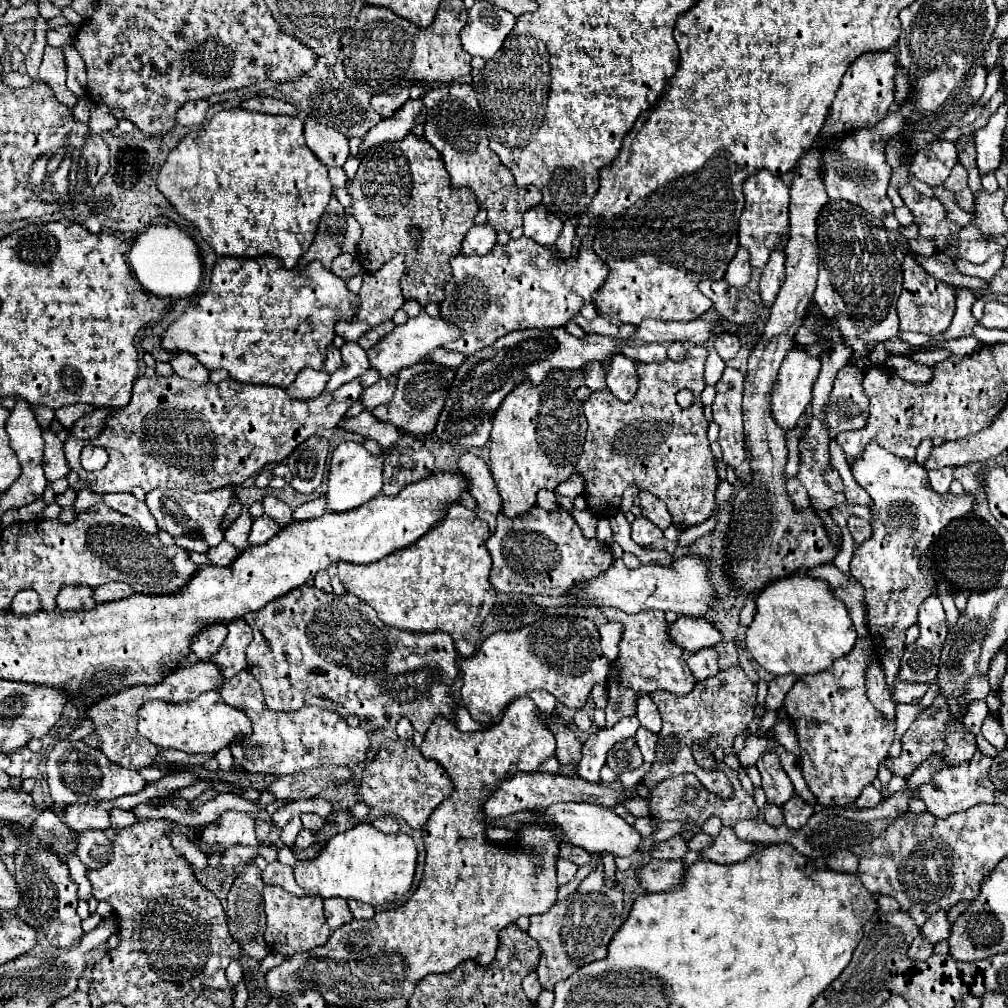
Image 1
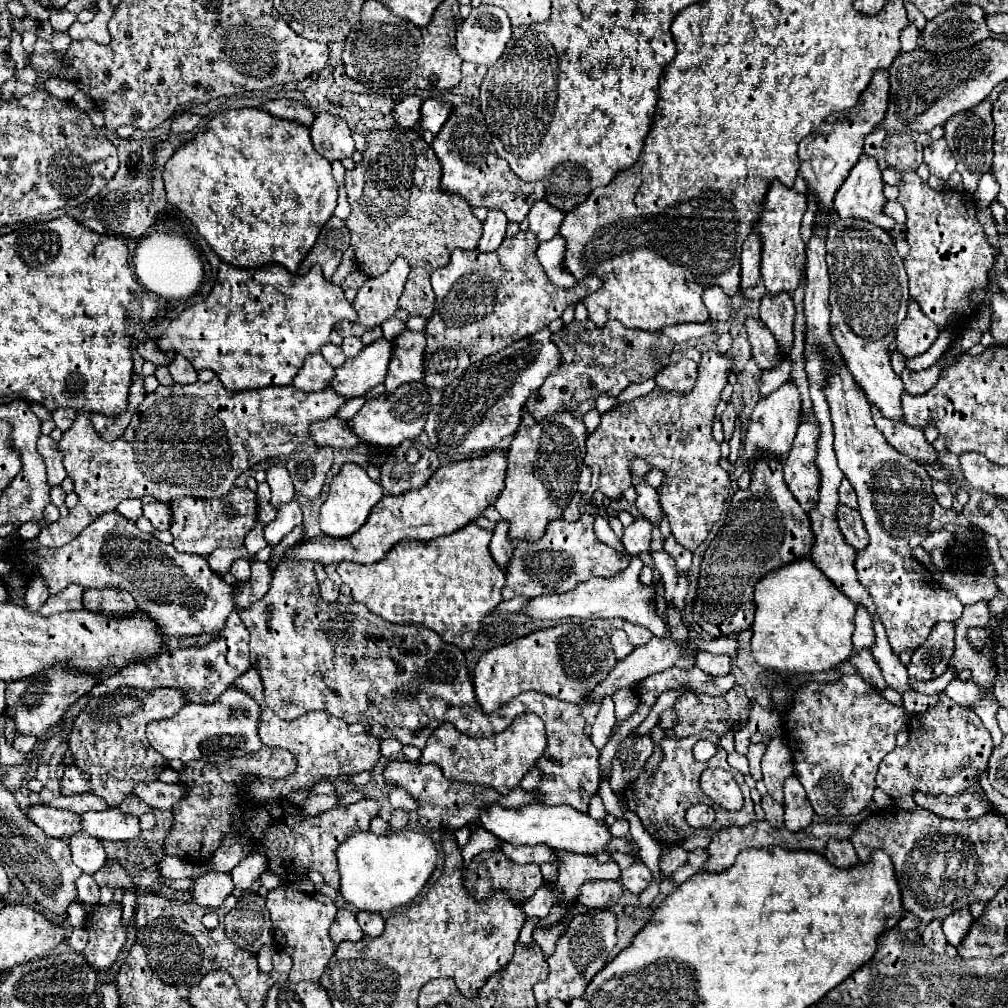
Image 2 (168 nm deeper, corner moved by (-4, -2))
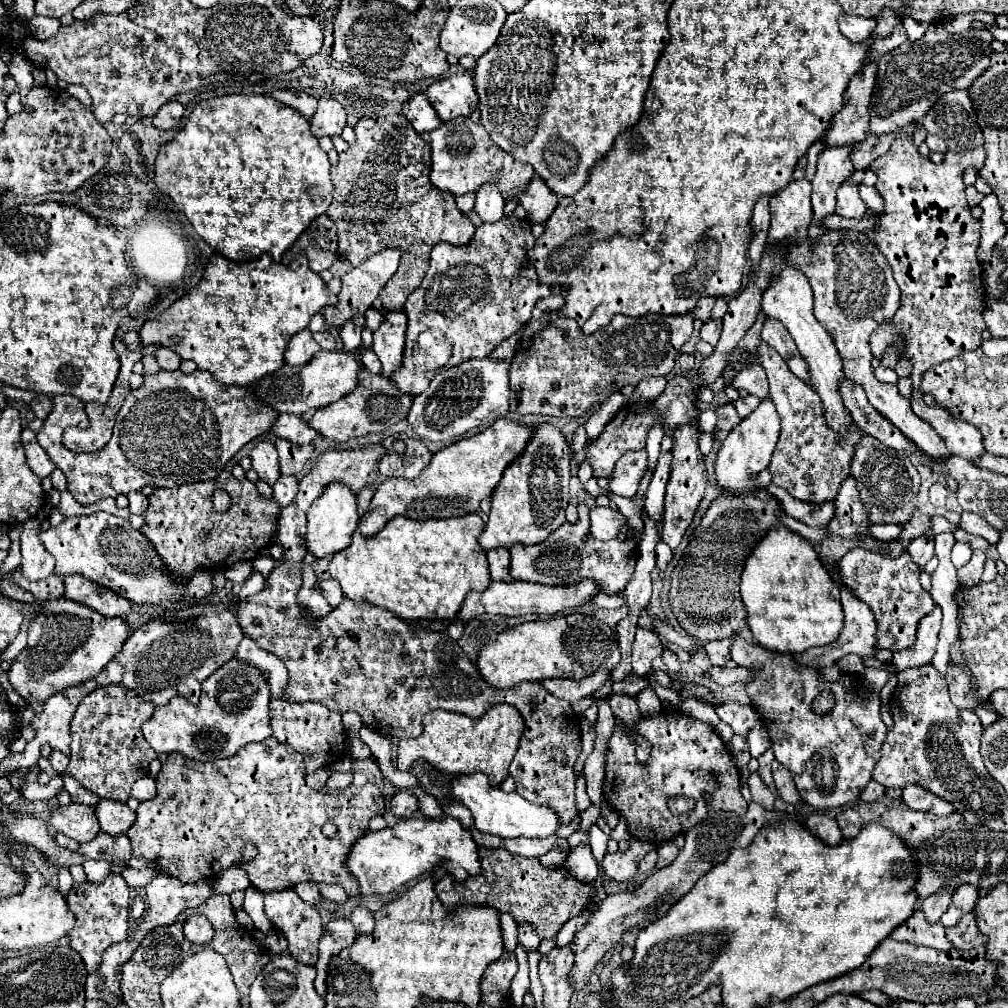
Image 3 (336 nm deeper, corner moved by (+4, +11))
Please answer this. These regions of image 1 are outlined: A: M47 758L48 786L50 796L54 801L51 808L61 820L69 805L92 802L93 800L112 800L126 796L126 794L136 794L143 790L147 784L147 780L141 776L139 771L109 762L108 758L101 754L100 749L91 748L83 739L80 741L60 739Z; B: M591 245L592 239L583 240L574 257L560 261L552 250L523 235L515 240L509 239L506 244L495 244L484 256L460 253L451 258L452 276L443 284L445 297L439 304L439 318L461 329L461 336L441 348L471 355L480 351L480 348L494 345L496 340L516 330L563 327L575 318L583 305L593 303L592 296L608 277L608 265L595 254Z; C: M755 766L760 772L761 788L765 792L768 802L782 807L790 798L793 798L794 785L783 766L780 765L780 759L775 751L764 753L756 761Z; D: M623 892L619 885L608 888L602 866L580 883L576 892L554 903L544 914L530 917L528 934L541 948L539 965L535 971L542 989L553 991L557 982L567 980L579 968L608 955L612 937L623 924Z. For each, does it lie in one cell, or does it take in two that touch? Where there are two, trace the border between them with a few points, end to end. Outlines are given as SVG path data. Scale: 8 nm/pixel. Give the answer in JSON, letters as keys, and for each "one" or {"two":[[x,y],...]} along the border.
{"A":"one","B":"one","C":"one","D":"one"}

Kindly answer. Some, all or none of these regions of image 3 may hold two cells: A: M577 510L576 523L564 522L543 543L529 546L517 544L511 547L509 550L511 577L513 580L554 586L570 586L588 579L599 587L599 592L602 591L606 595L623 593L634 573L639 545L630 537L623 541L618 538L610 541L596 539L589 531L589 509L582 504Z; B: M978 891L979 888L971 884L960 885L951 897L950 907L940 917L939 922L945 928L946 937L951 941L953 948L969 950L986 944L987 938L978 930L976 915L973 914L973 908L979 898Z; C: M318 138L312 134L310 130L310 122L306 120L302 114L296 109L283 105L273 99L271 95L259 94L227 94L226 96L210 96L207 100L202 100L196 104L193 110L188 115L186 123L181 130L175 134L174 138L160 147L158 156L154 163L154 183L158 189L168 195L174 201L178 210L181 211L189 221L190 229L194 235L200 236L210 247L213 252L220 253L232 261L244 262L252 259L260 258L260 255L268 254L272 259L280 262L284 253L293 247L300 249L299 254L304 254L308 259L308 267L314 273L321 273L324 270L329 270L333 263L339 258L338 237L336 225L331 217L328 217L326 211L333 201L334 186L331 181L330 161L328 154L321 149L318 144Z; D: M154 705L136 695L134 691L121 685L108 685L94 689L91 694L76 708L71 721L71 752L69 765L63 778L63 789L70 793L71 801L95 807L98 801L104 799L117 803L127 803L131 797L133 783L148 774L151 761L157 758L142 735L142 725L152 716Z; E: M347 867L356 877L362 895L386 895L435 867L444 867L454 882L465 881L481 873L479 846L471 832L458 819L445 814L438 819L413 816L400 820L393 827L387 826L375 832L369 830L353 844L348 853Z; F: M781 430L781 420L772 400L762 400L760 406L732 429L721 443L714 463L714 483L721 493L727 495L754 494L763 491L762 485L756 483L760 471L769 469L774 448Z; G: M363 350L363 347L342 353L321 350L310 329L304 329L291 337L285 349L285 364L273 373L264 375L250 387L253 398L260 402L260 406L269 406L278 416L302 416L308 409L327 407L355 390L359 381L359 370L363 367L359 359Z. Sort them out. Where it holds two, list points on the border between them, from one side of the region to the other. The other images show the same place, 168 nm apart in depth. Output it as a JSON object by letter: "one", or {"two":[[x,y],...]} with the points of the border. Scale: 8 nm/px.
{"A":"one","B":{"two":[[972,912],[967,912],[951,926],[945,928]]},"C":{"two":[[325,214],[323,213],[316,217],[297,237],[295,242]]},"D":{"two":[[68,775],[85,788],[101,799]]},"E":"one","F":"one","G":{"two":[[320,349],[310,360],[301,365],[285,364]]}}

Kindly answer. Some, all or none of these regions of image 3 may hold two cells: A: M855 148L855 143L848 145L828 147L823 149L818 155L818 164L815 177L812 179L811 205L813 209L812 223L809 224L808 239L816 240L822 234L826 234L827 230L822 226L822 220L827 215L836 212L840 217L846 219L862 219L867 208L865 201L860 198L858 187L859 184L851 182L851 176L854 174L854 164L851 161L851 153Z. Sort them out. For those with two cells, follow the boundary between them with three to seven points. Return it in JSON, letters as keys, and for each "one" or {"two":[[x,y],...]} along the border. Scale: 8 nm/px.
{"A":{"two":[[850,180],[846,179],[836,190],[835,211]]}}

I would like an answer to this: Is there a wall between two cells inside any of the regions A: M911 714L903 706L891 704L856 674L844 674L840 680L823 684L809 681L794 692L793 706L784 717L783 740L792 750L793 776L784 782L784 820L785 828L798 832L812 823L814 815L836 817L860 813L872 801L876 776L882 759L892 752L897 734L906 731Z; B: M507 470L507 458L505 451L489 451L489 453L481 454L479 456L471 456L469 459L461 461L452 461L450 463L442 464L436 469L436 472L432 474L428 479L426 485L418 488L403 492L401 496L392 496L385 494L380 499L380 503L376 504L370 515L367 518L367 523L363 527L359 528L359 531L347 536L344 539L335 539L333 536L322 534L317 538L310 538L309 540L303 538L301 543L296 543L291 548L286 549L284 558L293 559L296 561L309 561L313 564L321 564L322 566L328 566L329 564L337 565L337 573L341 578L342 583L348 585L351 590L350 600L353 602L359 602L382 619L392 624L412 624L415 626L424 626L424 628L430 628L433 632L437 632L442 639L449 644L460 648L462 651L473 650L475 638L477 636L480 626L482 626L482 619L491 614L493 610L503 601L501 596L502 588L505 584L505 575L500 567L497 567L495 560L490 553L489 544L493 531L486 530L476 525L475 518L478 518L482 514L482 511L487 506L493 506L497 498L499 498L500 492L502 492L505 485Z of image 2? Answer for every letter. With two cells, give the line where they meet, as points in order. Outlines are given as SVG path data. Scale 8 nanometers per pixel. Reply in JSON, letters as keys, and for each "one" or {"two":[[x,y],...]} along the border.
{"A":{"two":[[794,774],[805,794],[815,813]]},"B":{"two":[[473,521],[429,540],[400,540],[384,557],[372,563],[341,561],[337,565]]}}

